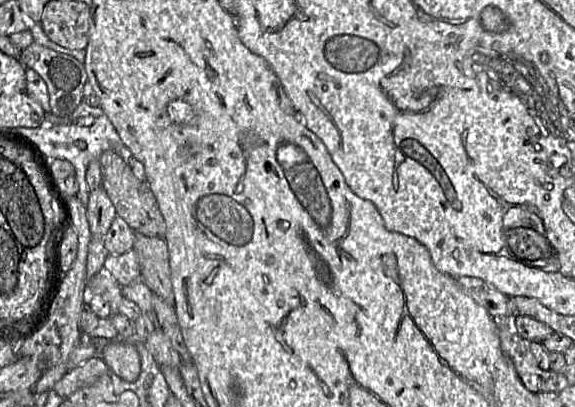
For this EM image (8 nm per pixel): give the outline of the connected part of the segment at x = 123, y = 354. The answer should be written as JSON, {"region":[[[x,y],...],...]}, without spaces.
{"region":[[[120,339],[106,343],[101,352],[101,358],[108,368],[127,382],[137,380],[141,362],[139,352],[134,344]]]}

